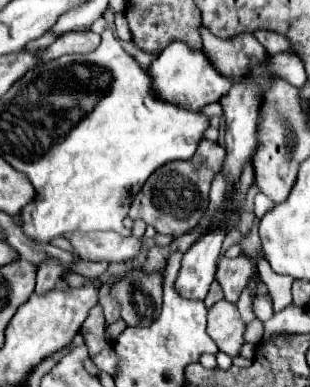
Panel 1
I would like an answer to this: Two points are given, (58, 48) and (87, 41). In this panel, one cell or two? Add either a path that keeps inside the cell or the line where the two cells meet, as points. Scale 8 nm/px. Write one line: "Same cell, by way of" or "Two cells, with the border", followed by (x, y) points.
Same cell, by way of (72, 42)

